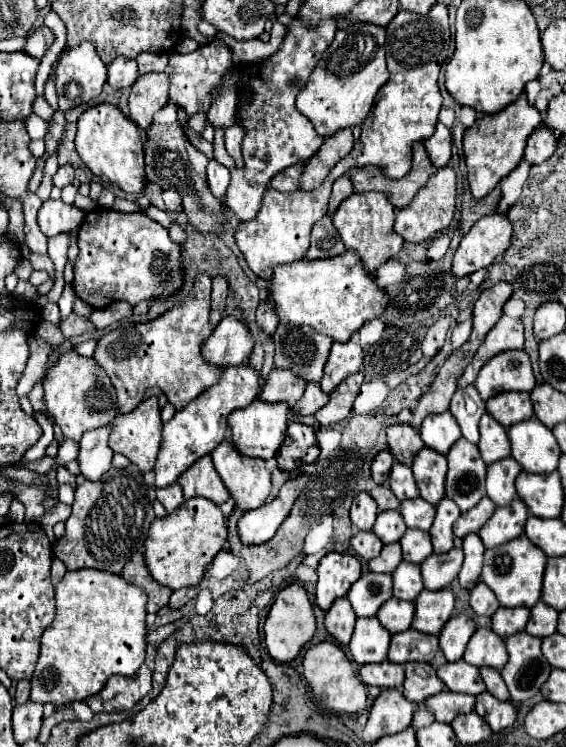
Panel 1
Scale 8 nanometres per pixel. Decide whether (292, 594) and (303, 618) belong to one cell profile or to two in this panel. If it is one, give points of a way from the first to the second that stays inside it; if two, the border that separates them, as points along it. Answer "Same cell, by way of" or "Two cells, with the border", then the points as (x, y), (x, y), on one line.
Same cell, by way of (301, 606)

